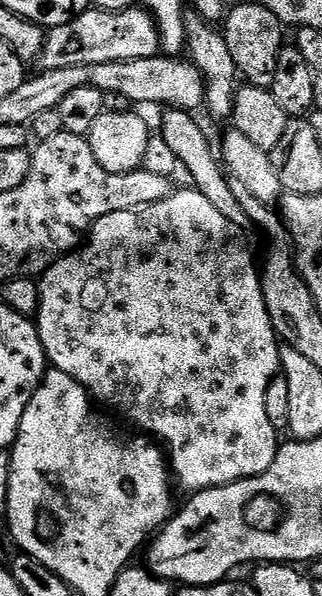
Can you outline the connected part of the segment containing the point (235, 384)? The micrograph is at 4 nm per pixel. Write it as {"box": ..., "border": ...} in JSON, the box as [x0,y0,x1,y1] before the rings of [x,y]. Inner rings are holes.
{"box":[37,190,281,494],"border":[[[175,190],[156,204],[138,210],[105,214],[105,218],[101,218],[92,226],[82,247],[58,257],[38,281],[37,327],[50,367],[54,371],[69,374],[69,378],[77,381],[100,405],[108,404],[113,411],[120,412],[127,420],[132,420],[139,427],[136,429],[140,433],[158,441],[165,449],[170,471],[178,487],[180,484],[187,494],[265,474],[265,470],[273,466],[273,458],[279,452],[281,443],[280,437],[275,437],[278,436],[277,429],[273,422],[269,422],[269,414],[265,410],[265,390],[269,390],[269,382],[281,372],[281,341],[275,334],[269,310],[265,306],[263,282],[256,257],[255,260],[251,257],[243,236],[244,233],[236,228],[233,222],[229,222],[229,218],[225,218],[221,210],[217,210],[209,202],[209,198],[205,198],[205,194],[194,190]]]}

